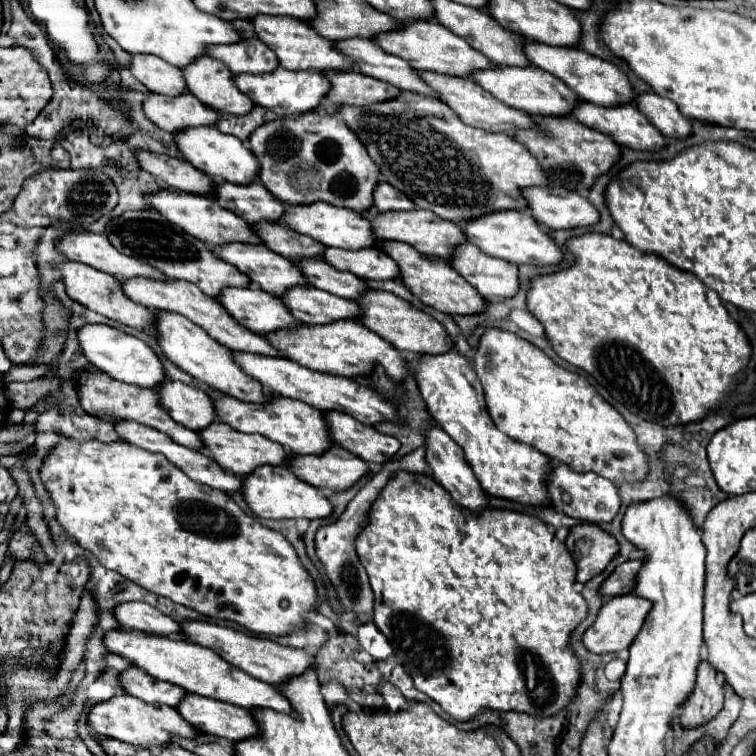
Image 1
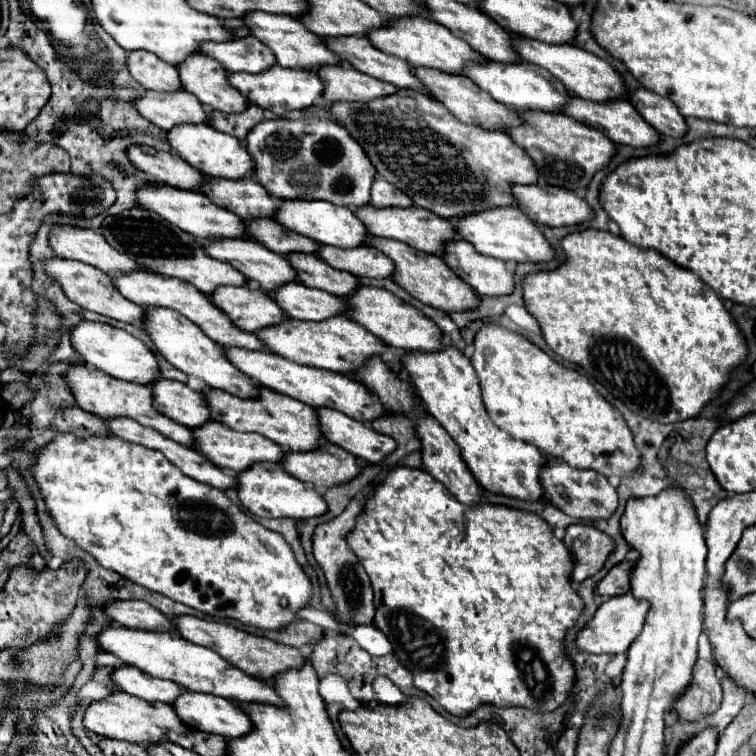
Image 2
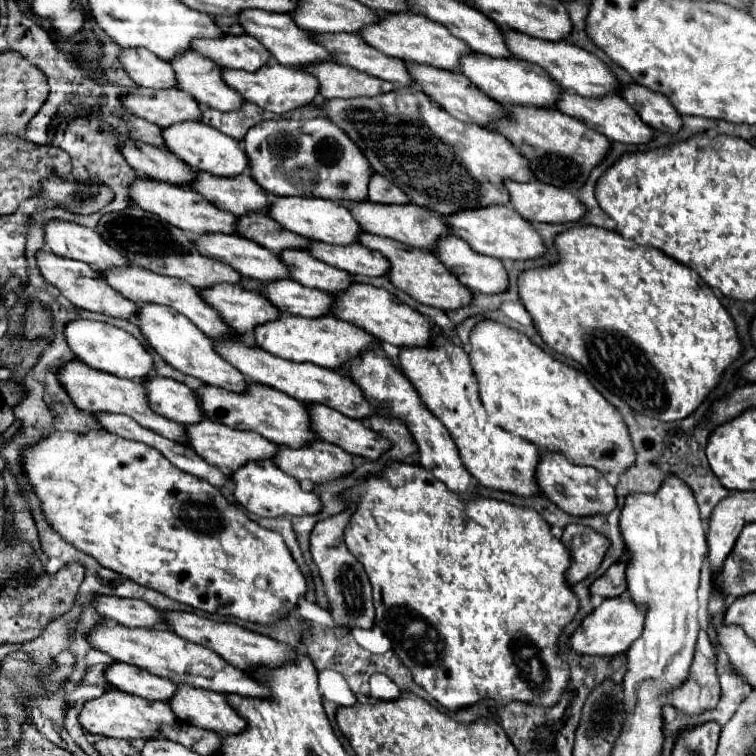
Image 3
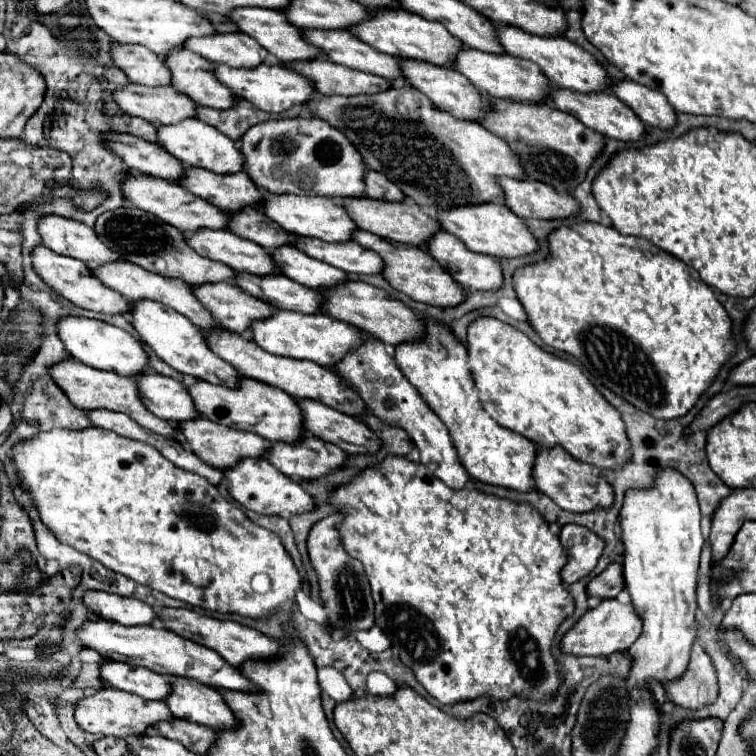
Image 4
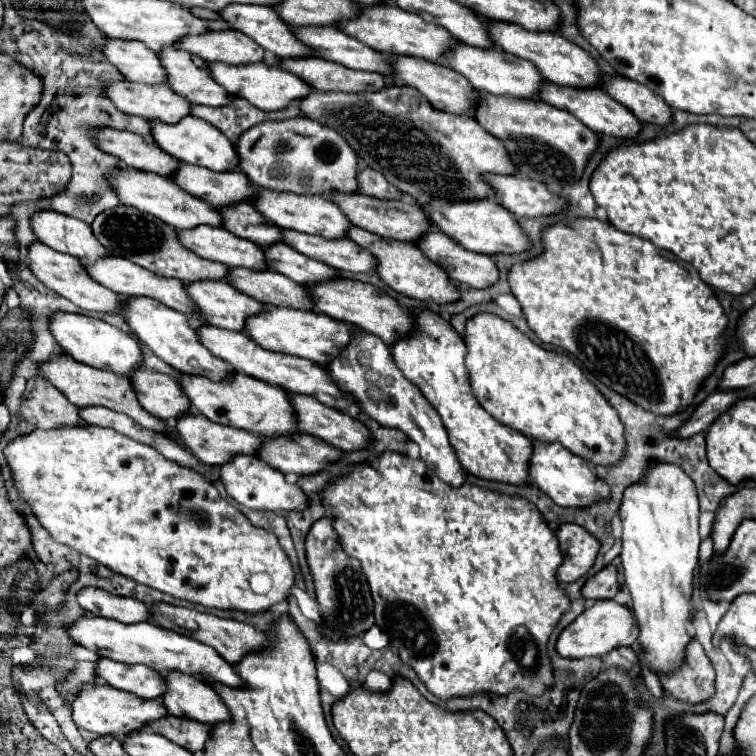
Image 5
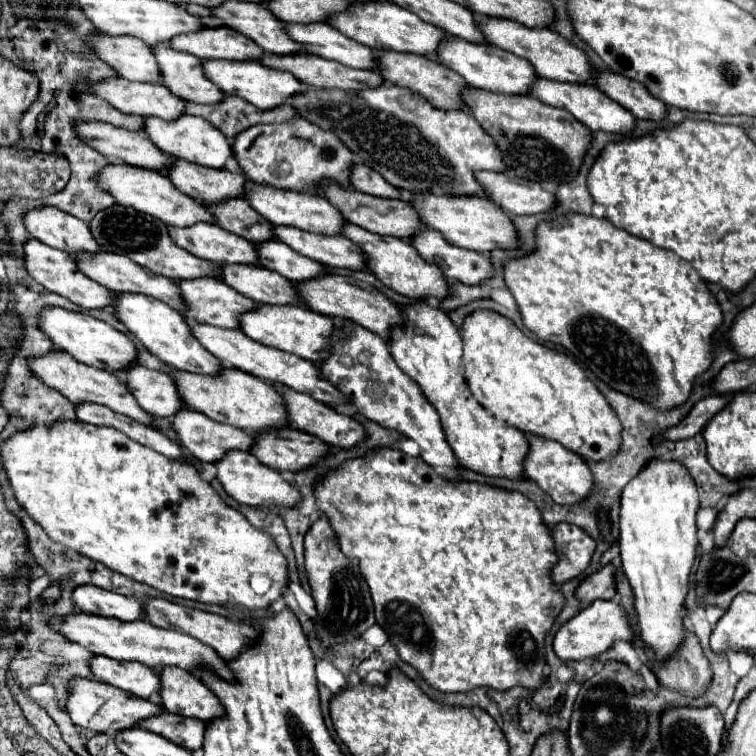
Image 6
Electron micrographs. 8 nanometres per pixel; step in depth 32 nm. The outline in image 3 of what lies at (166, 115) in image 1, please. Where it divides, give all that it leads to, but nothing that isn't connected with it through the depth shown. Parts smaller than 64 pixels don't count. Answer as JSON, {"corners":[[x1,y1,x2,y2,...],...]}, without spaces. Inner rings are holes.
{"corners":[[132,88,132,94,122,96,122,102,130,112,160,128,168,128,186,120,202,120,200,104,194,100,194,96,178,88]]}

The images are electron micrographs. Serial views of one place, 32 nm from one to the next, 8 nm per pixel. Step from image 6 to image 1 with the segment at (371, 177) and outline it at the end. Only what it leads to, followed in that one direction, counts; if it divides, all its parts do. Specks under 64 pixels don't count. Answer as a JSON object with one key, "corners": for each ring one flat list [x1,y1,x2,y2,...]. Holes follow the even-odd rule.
{"corners":[[380,182,376,186,376,200,374,200,376,208,380,212,398,212,398,210,416,210,416,206,412,204,412,200,408,196,404,196,400,190,392,188,386,182]]}

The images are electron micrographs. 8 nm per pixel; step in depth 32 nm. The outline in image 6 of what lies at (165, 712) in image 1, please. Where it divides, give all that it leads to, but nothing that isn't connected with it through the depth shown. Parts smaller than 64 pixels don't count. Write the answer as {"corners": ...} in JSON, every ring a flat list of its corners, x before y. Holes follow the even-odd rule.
{"corners":[[84,678,72,680,72,688,66,694,66,710,70,712,70,718,76,726,92,730,96,734,118,734,122,730,136,728,142,720,164,712,164,708,158,706,156,702,130,696,128,692,120,688,112,688,104,682,94,682,94,680,84,680]]}

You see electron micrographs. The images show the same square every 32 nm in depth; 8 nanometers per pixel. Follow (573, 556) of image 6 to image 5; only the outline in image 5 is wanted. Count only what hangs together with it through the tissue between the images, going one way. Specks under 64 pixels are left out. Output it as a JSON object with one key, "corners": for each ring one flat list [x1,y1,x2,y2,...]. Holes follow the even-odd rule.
{"corners":[[562,524,556,532,560,548,566,550,564,564,558,568,560,584,570,584,582,578,596,562,600,542,578,524]]}

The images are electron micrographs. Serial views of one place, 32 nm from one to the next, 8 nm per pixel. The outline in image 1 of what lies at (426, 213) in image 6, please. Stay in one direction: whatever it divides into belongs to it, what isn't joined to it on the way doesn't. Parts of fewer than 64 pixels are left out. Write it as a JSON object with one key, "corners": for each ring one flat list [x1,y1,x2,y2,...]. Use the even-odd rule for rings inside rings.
{"corners":[[508,210,494,212,492,216,484,216,480,220,470,220,464,228,468,240,476,244,490,256,514,262,514,264,532,264,532,266,556,266,564,262,564,252,554,242,554,238,532,218,528,210]]}

